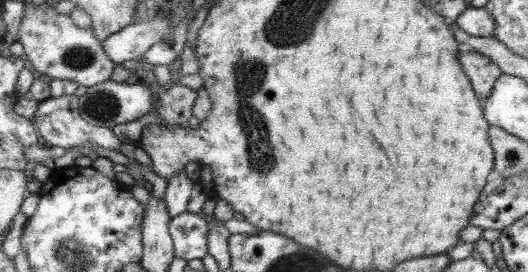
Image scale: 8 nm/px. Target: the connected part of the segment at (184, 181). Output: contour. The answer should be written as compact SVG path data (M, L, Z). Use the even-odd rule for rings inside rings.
M180 170L175 176L167 180L167 188L163 199L170 218L188 210L188 202L197 184L189 170Z

